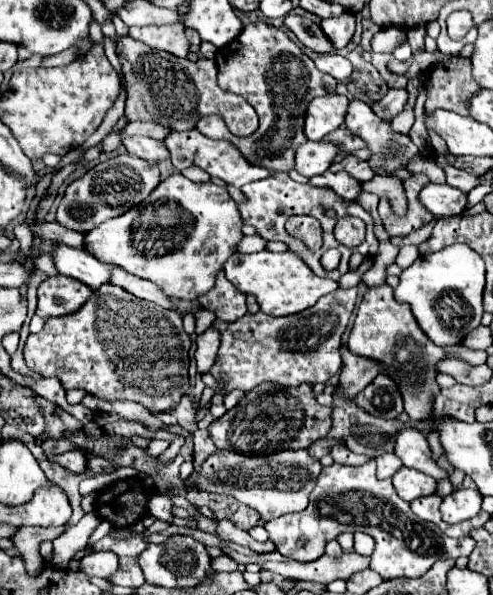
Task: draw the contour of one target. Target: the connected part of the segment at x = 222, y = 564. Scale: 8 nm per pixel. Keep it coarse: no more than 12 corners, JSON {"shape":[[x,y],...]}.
{"shape":[[221,554],[211,560],[215,572],[239,568],[231,556]]}

